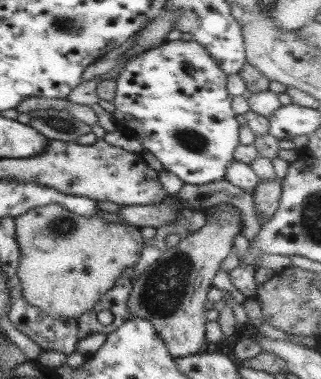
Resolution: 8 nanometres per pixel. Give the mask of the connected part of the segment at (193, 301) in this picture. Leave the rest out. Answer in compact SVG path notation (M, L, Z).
M220 205L205 225L188 236L182 236L176 245L168 246L162 251L161 258L150 263L133 281L127 299L130 316L142 318L152 325L172 357L182 358L204 349L206 293L211 287L211 279L220 270L221 262L232 252L232 239L240 230L238 209Z

